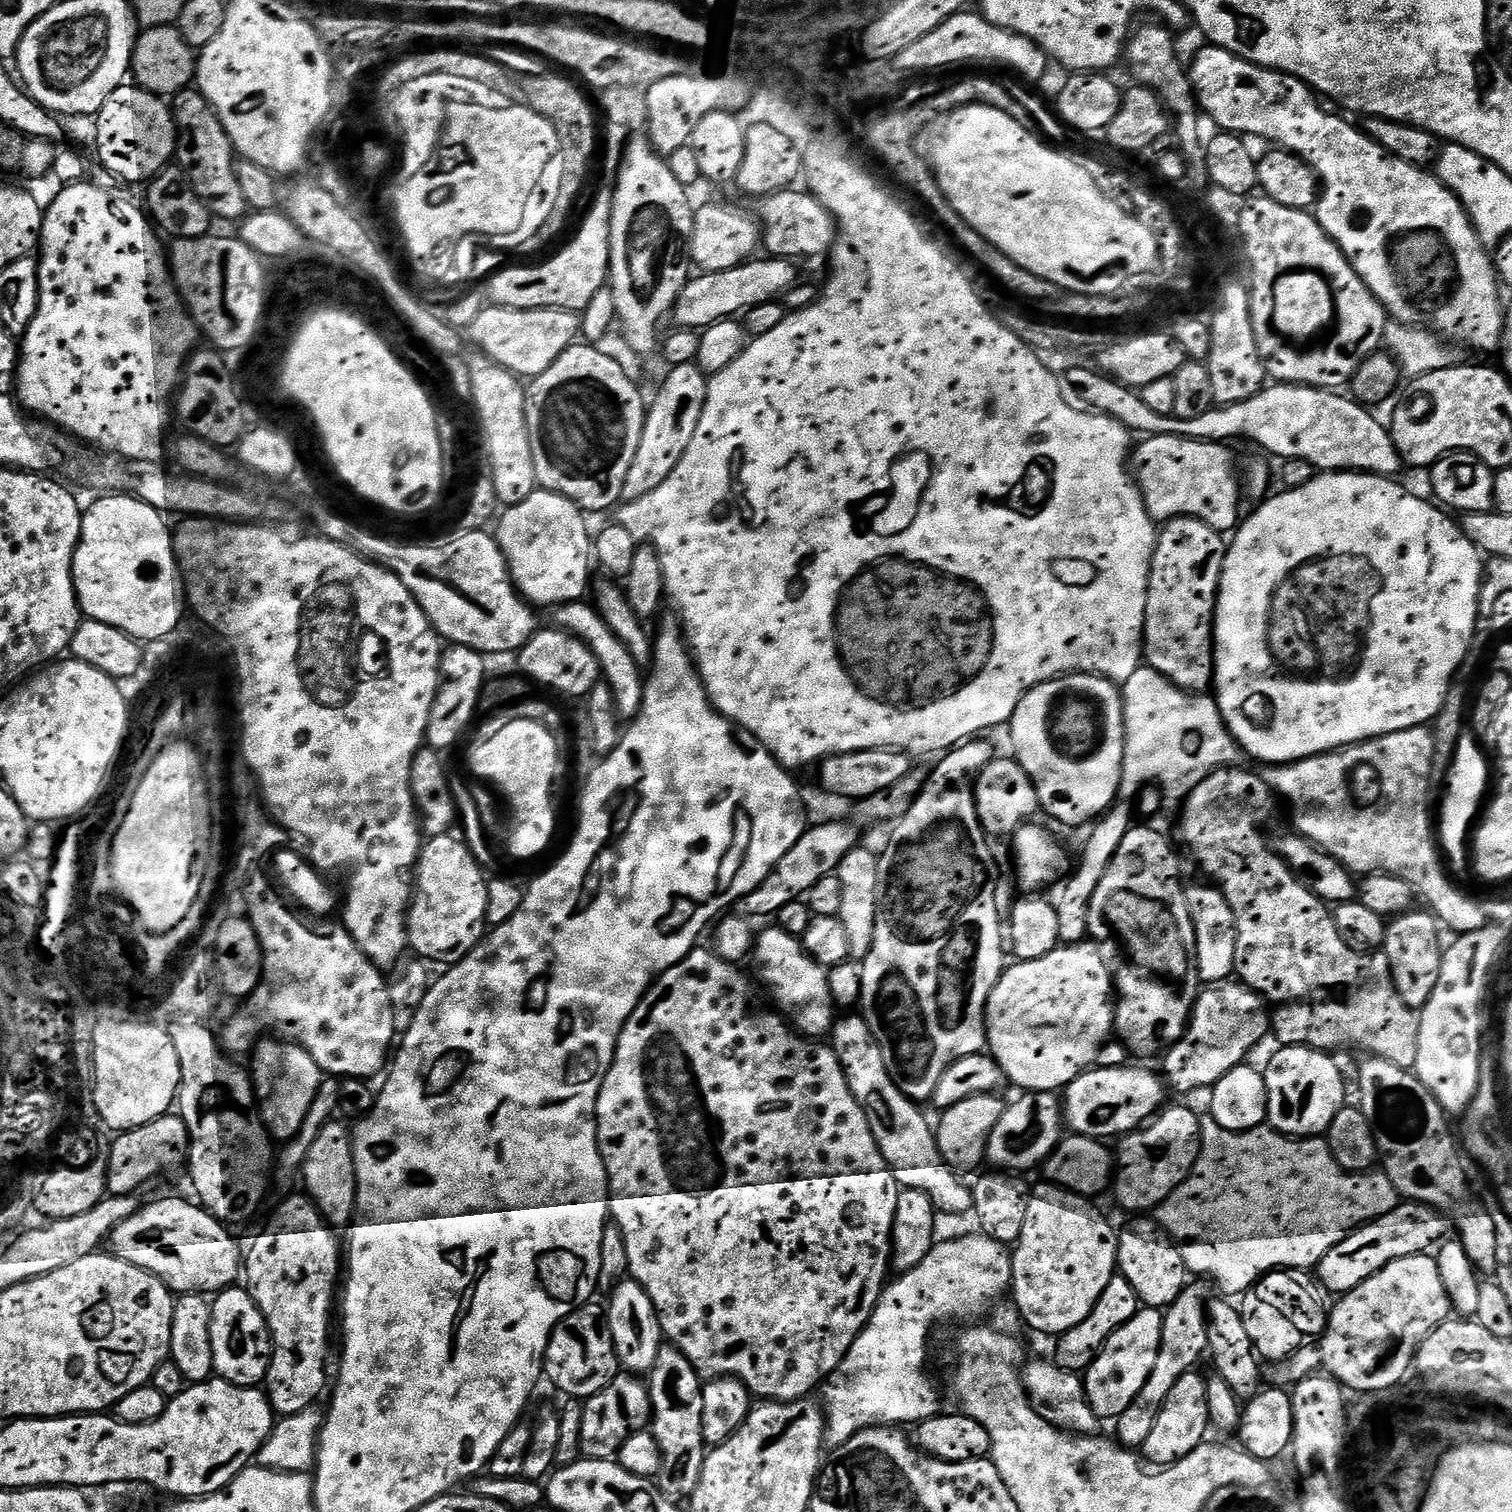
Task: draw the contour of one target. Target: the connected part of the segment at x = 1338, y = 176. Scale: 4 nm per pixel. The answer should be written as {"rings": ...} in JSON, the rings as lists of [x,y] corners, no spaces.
{"rings":[[[1207,46],[1196,56],[1196,61],[1190,64],[1190,77],[1192,88],[1195,92],[1199,107],[1203,115],[1213,120],[1217,124],[1217,129],[1239,134],[1241,137],[1261,136],[1264,140],[1273,140],[1273,145],[1281,149],[1292,152],[1296,156],[1301,156],[1310,167],[1320,177],[1321,190],[1320,199],[1317,200],[1314,209],[1316,221],[1322,226],[1322,230],[1335,240],[1336,244],[1344,251],[1345,258],[1352,264],[1352,269],[1362,278],[1362,282],[1376,295],[1384,311],[1388,313],[1393,321],[1399,322],[1404,326],[1415,326],[1418,328],[1427,328],[1436,333],[1437,337],[1448,340],[1457,340],[1460,344],[1465,344],[1468,348],[1477,348],[1480,352],[1492,352],[1501,347],[1504,338],[1504,320],[1506,310],[1504,310],[1504,300],[1500,297],[1502,283],[1496,273],[1496,265],[1489,249],[1480,241],[1480,235],[1476,233],[1475,226],[1472,225],[1472,219],[1468,217],[1468,212],[1464,209],[1464,204],[1458,197],[1449,190],[1443,182],[1437,178],[1431,171],[1416,168],[1410,162],[1402,162],[1396,156],[1389,156],[1388,151],[1378,142],[1370,139],[1367,132],[1356,128],[1348,120],[1343,120],[1340,116],[1331,116],[1326,109],[1320,108],[1321,101],[1317,93],[1303,80],[1296,76],[1289,76],[1287,72],[1275,72],[1273,68],[1259,68],[1256,64],[1244,60],[1234,53],[1228,52],[1224,48]]]}

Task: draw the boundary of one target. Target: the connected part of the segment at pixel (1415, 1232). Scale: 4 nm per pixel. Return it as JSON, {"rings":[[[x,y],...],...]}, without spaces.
{"rings":[[[1397,1203],[1396,1208],[1390,1210],[1390,1214],[1382,1214],[1377,1220],[1353,1227],[1352,1233],[1342,1238],[1342,1242],[1338,1242],[1338,1246],[1334,1246],[1334,1250],[1330,1250],[1330,1254],[1320,1260],[1314,1269],[1319,1287],[1325,1293],[1336,1292],[1335,1294],[1354,1290],[1354,1286],[1378,1274],[1382,1266],[1390,1266],[1390,1262],[1398,1258],[1427,1253],[1431,1244],[1439,1245],[1445,1239],[1444,1231],[1447,1228],[1449,1231],[1449,1221],[1435,1208],[1429,1208],[1427,1204]]]}

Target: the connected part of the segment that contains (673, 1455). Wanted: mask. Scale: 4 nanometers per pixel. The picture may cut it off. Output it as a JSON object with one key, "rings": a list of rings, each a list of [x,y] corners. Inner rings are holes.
{"rings":[[[671,1346],[661,1347],[646,1383],[652,1399],[650,1431],[658,1442],[660,1475],[658,1487],[665,1496],[687,1501],[702,1478],[706,1445],[702,1434],[702,1378],[686,1357]]]}

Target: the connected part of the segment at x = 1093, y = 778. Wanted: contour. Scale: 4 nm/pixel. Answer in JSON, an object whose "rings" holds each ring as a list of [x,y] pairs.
{"rings":[[[1069,672],[1066,676],[1057,676],[1055,680],[1047,680],[1034,686],[1018,702],[1018,710],[1014,710],[1010,721],[1012,728],[1012,748],[1014,759],[1026,770],[1026,774],[1034,782],[1038,802],[1043,815],[1053,816],[1060,824],[1091,825],[1097,818],[1104,816],[1108,809],[1117,803],[1120,796],[1120,779],[1122,778],[1122,762],[1124,761],[1124,697],[1121,689],[1104,676],[1092,676],[1089,672]]]}

